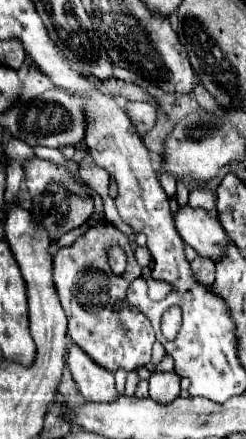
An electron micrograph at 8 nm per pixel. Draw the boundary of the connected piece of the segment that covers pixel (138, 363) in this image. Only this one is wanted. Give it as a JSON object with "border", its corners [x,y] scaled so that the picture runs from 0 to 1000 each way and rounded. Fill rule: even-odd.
{"border":[[[394,508],[378,513],[354,531],[337,531],[297,558],[280,563],[248,563],[232,572],[232,581],[215,585],[215,645],[248,686],[248,699],[280,727],[280,749],[272,763],[280,772],[329,790],[394,831],[411,831],[435,845],[476,845],[476,841],[508,841],[508,845],[541,845],[557,836],[581,836],[614,822],[614,786],[630,777],[630,759],[622,745],[606,736],[606,727],[589,718],[549,718],[524,695],[508,690],[508,672],[516,672],[516,654],[533,649],[541,636],[557,636],[573,626],[573,608],[557,604],[549,585],[541,585],[541,567],[524,558],[524,544],[467,522],[451,508]],[[451,558],[484,558],[508,581],[516,581],[516,608],[500,617],[500,626],[467,626],[443,604],[435,604],[435,585],[427,585],[427,567]],[[476,690],[500,690],[500,704],[467,704]]]}

